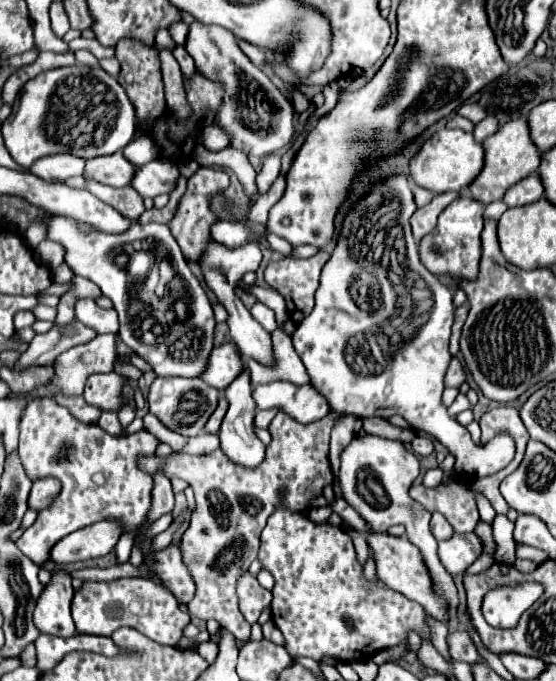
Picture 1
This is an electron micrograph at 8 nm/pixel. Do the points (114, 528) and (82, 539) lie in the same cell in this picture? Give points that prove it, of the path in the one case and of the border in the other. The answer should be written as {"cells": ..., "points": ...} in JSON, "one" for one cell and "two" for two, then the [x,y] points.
{"cells":"one","points":[[98,528]]}

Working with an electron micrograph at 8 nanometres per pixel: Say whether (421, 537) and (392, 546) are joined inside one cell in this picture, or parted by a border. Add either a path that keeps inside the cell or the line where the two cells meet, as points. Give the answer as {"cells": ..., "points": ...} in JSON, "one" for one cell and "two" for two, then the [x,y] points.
{"cells":"two","points":[[405,535],[420,550],[423,564],[425,564],[431,579],[431,592],[435,593],[437,600],[443,604],[444,611],[447,613]]}

